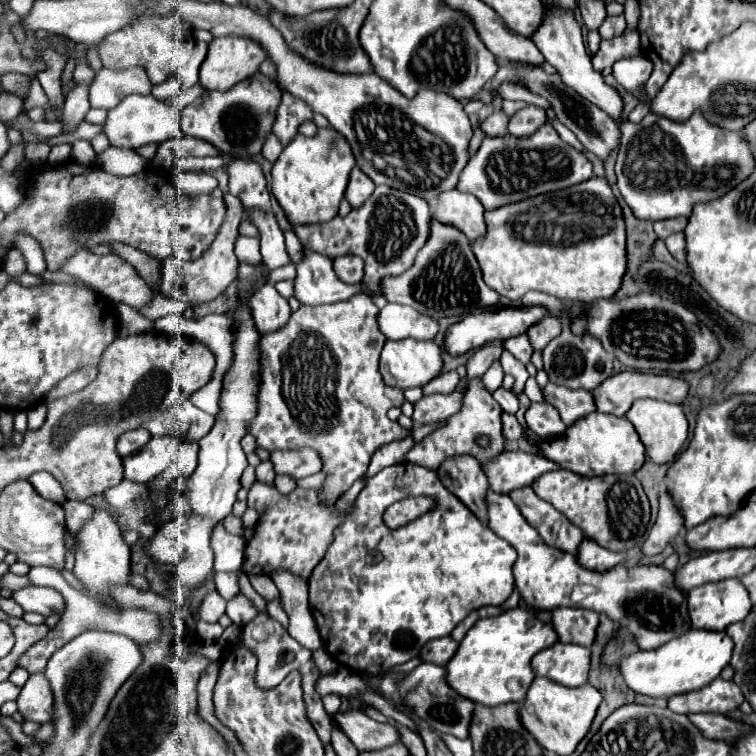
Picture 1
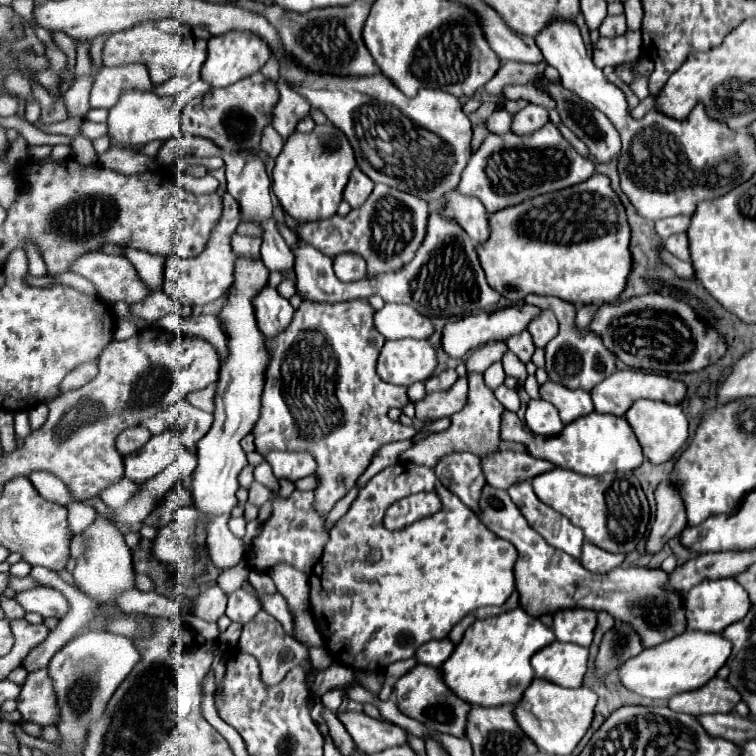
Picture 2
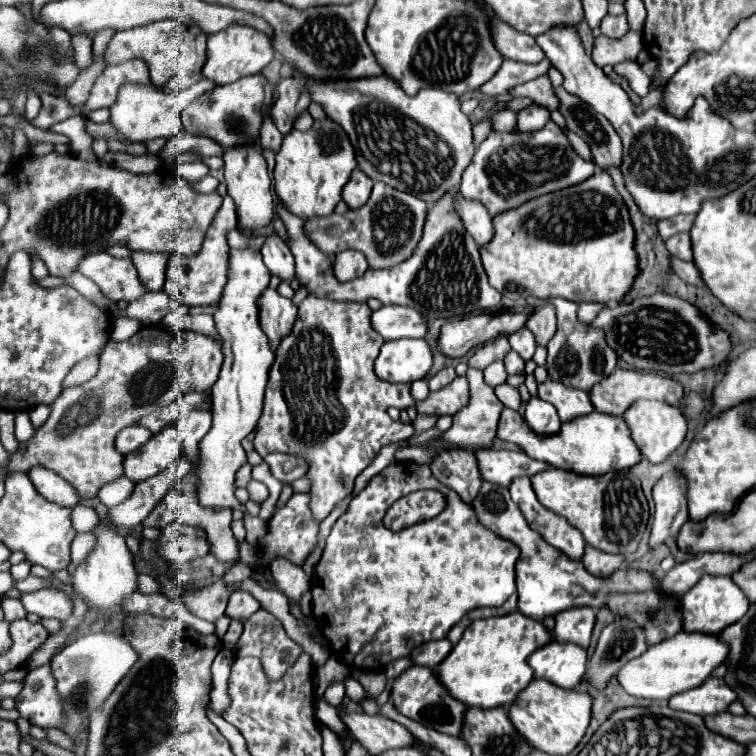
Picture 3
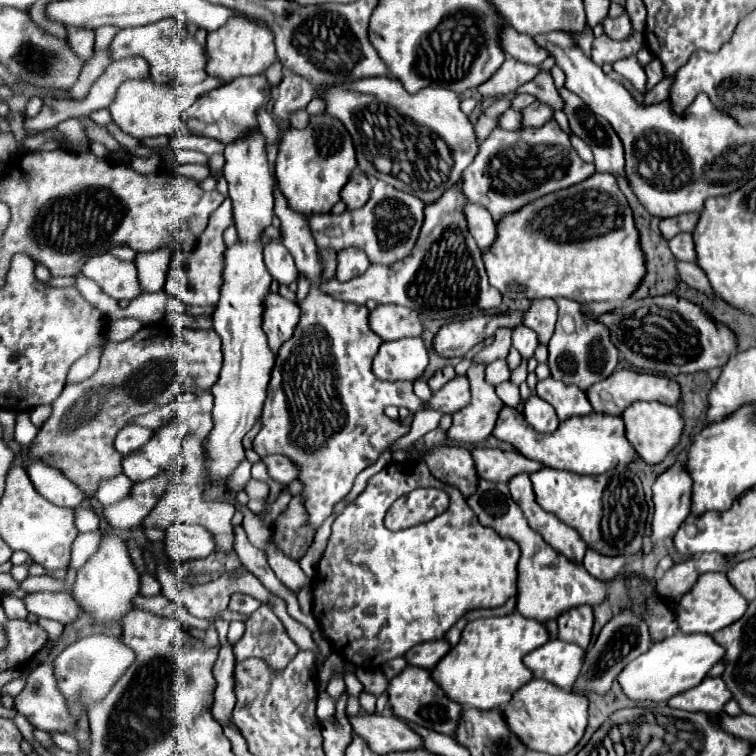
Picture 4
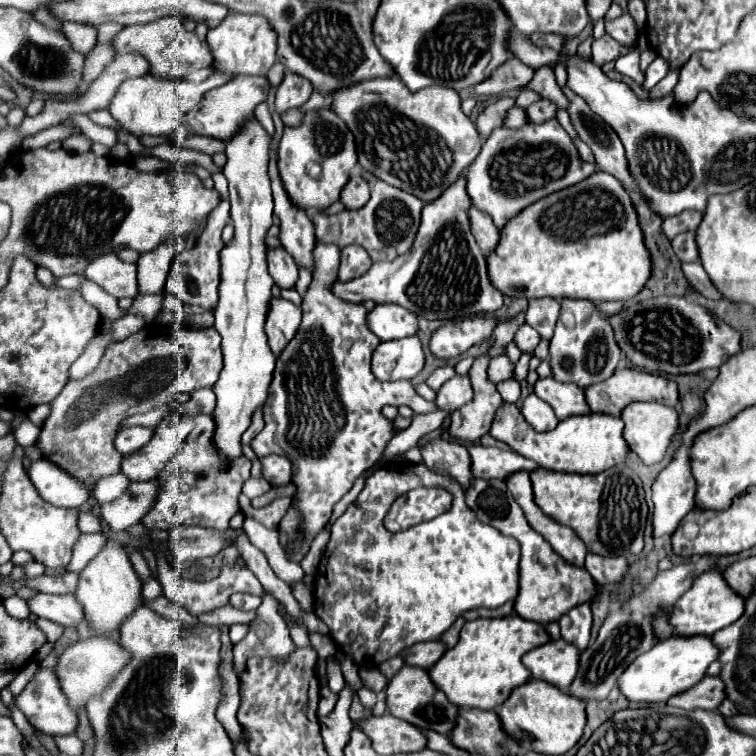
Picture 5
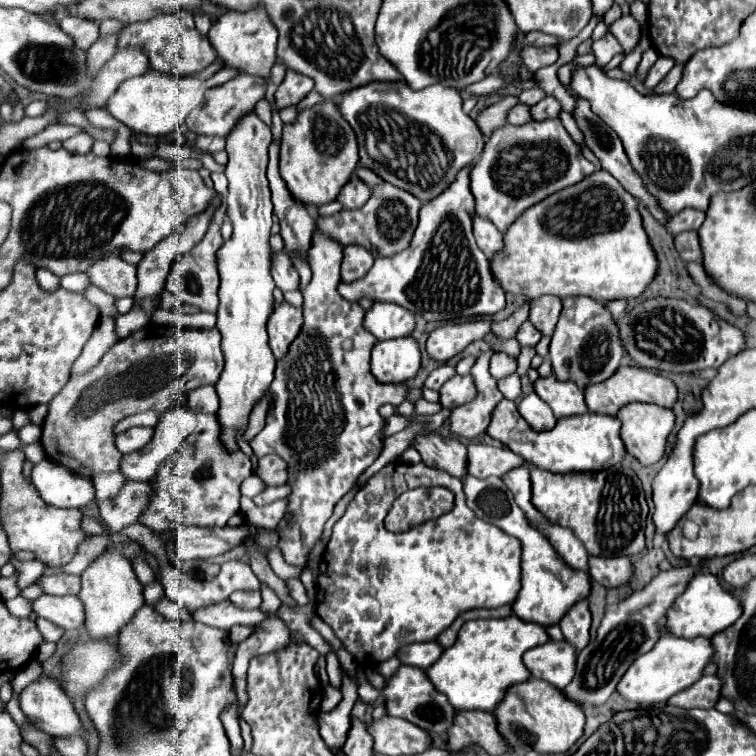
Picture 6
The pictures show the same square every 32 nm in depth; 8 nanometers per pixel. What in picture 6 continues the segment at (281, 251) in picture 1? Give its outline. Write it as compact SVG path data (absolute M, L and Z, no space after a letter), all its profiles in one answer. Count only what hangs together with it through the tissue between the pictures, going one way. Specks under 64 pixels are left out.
M276 252L272 256L272 278L282 292L300 290L300 276L294 270L286 252Z

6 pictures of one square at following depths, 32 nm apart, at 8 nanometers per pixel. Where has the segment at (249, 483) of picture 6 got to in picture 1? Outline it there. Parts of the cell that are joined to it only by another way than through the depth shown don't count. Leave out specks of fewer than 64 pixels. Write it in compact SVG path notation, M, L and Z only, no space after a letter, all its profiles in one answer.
M254 482L248 492L248 506L260 512L256 534L248 540L244 550L246 574L272 574L278 568L288 568L302 578L308 578L314 566L324 558L328 544L332 542L332 530L344 520L346 514L334 518L334 506L324 508L318 500L318 490L296 488L288 496L282 496L274 486Z

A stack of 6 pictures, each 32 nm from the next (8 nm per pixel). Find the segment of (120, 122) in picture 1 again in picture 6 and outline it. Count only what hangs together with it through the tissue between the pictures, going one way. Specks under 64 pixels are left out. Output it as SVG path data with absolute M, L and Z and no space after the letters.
M148 68L142 76L134 76L124 80L118 90L112 94L112 98L106 104L106 110L120 120L124 126L138 134L150 134L150 136L166 136L174 128L186 122L188 114L204 102L206 82L198 80L194 76L176 78L164 72L156 72Z

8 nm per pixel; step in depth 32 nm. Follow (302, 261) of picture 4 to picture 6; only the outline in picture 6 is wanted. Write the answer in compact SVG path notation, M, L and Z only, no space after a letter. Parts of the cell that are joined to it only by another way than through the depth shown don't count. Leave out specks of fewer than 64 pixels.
M272 140L270 144L270 162L268 162L268 182L272 192L274 214L280 220L280 234L286 242L286 250L298 250L306 256L310 248L312 232L314 232L314 218L310 216L304 204L296 204L292 194L288 194L288 186L284 184L278 172L278 154L280 154L280 140Z

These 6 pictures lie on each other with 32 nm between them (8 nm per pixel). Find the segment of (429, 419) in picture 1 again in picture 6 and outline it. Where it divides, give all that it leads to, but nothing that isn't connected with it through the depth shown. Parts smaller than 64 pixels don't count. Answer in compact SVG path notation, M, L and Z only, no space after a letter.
M454 376L440 388L440 404L444 408L454 410L456 406L462 406L466 402L472 402L476 398L476 384L472 384L472 376Z

